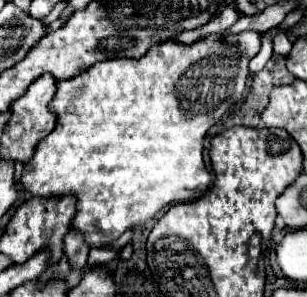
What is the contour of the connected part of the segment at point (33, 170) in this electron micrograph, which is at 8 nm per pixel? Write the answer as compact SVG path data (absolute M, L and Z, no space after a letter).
M244 31L228 41L220 41L220 35L192 45L164 41L152 45L140 59L100 61L80 75L60 81L52 101L58 123L24 163L20 183L32 197L74 195L76 215L70 227L82 233L88 247L110 245L126 229L144 225L170 203L202 197L212 183L202 157L204 135L232 105L242 101L248 87L248 63L258 51L260 35L254 31Z

